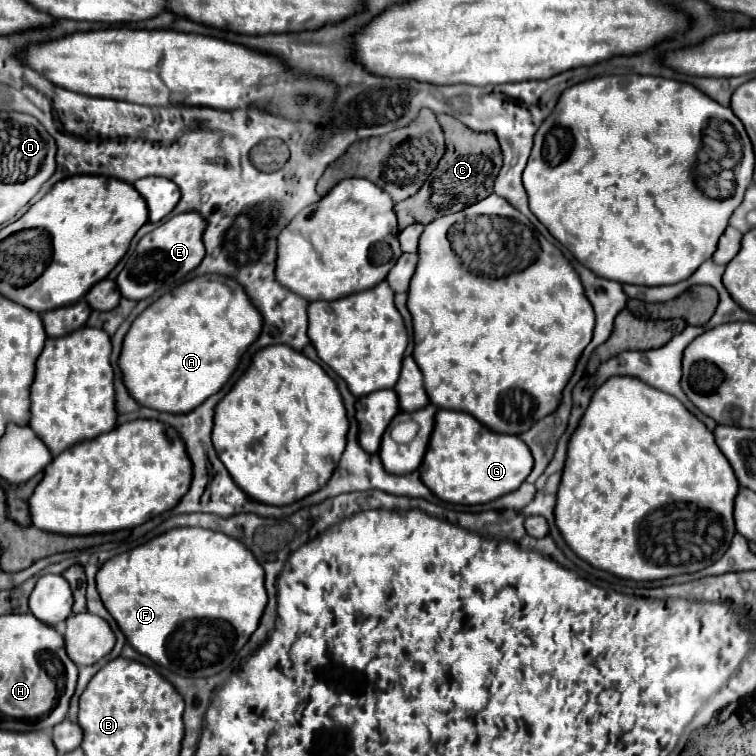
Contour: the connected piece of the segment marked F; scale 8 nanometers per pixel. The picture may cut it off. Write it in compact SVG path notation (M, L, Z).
M181 527L181 529L171 529L127 553L115 555L111 557L99 571L97 571L97 591L101 595L101 601L105 605L105 609L111 613L111 617L117 621L119 629L123 631L123 635L127 637L127 643L141 655L147 655L151 661L155 661L161 667L167 667L169 671L173 671L175 675L181 677L211 677L217 675L221 669L225 669L227 665L231 665L231 661L235 659L237 651L249 641L251 633L257 629L259 619L263 615L263 609L267 605L267 593L263 587L263 569L261 565L255 561L253 553L249 549L245 549L245 545L241 545L237 539L225 535L225 533L217 533L217 531L207 531L207 529L199 529L199 527Z

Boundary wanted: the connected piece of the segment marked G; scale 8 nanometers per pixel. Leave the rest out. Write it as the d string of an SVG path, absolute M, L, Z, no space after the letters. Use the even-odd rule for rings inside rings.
M439 409L419 473L421 481L425 481L441 501L477 505L517 489L531 473L531 467L531 451L517 435L493 433L467 413Z

